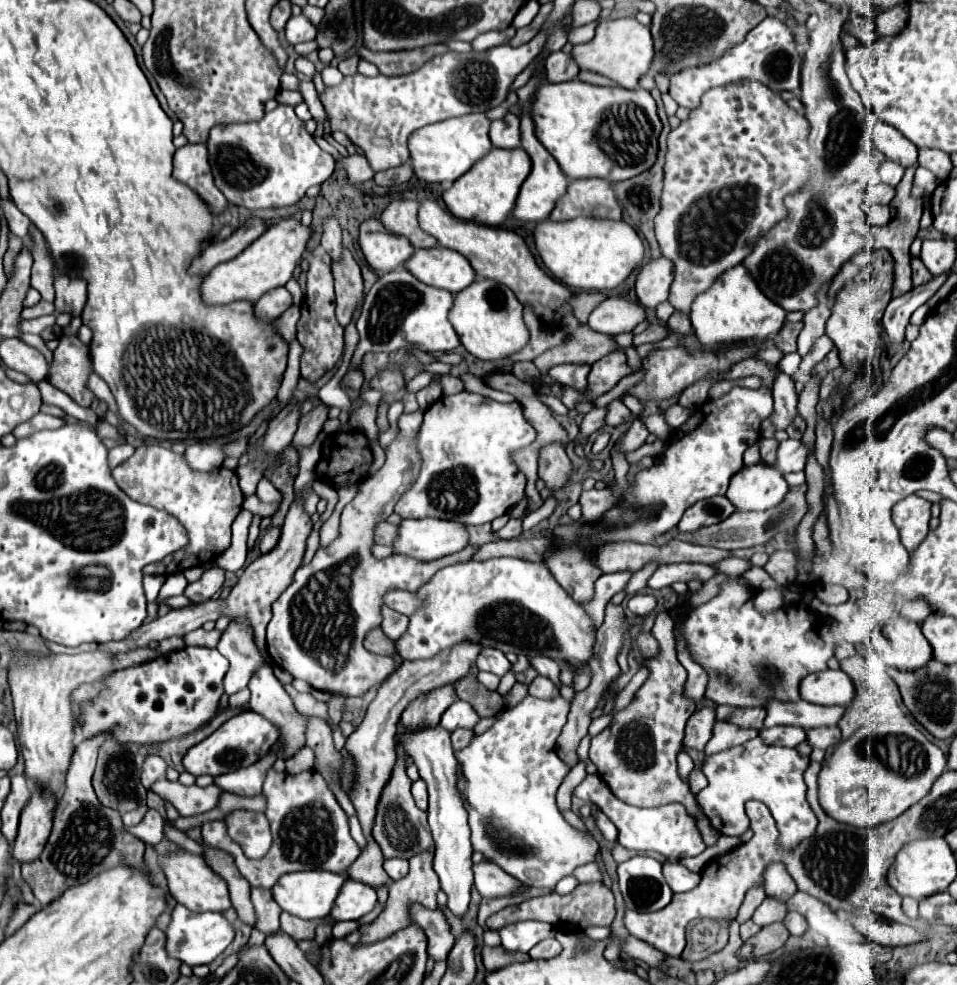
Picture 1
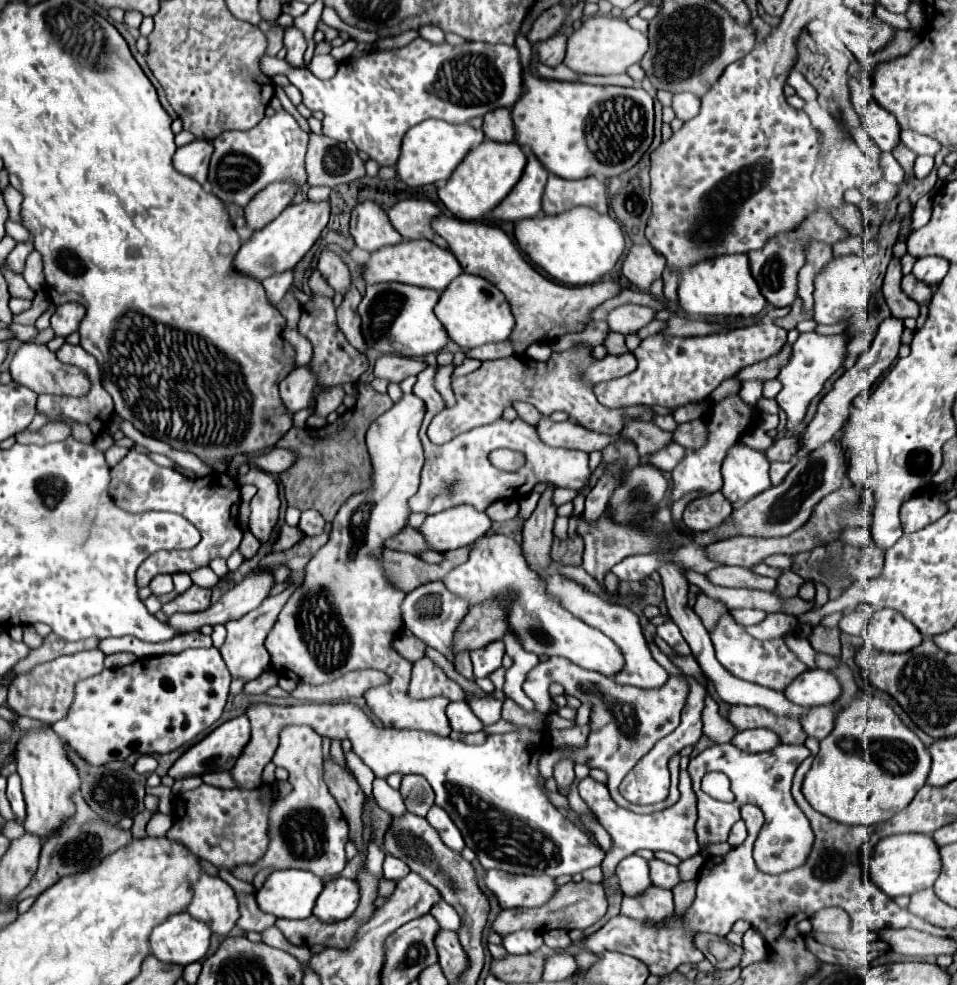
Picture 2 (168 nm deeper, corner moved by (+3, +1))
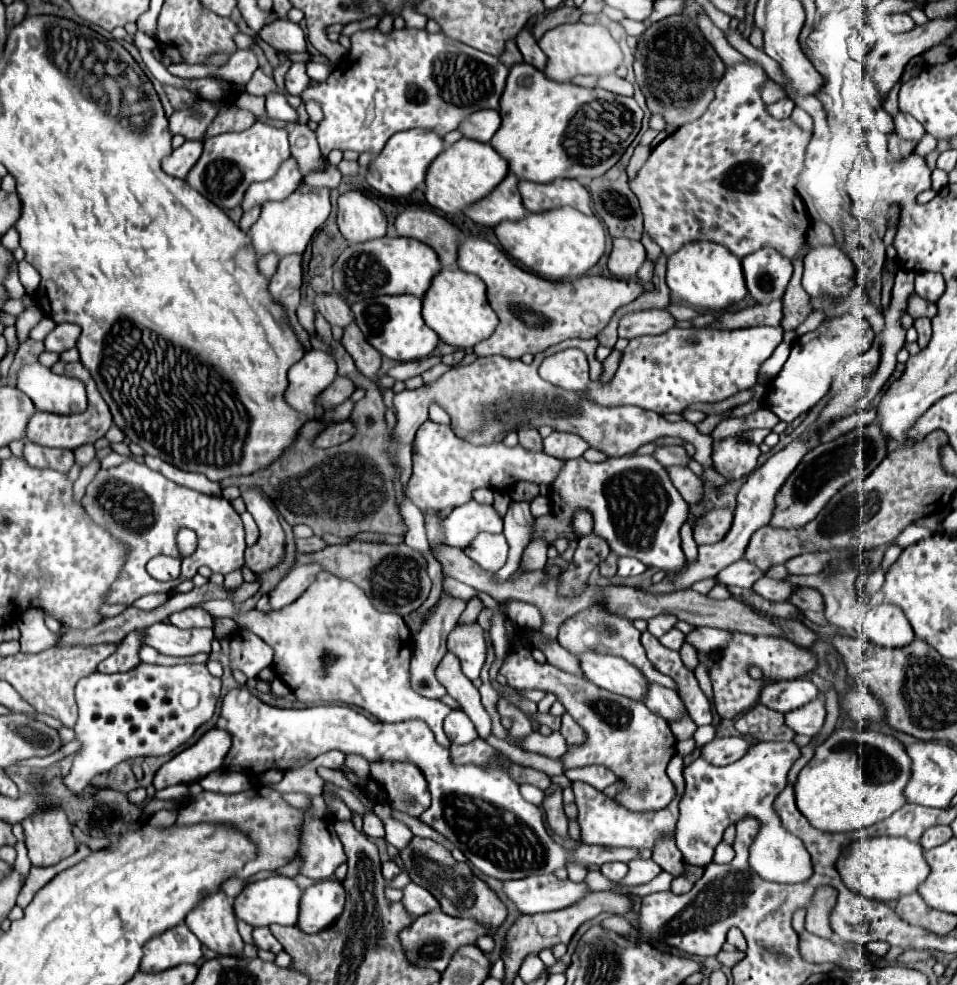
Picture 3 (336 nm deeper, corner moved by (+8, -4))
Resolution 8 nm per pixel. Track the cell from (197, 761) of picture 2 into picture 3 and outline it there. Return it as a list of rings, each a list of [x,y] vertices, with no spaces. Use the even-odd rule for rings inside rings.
[[[211,729],[201,739],[169,759],[153,779],[153,787],[165,789],[177,783],[195,783],[223,765],[223,757],[231,745],[231,737],[221,729]]]

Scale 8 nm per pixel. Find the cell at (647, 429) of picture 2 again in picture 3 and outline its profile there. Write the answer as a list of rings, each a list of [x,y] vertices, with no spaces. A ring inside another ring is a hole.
[[[675,445],[661,447],[661,449],[657,449],[653,455],[655,455],[655,459],[657,459],[663,467],[671,467],[671,465],[687,467],[687,465],[689,465],[689,459],[691,459],[683,447],[675,447]]]

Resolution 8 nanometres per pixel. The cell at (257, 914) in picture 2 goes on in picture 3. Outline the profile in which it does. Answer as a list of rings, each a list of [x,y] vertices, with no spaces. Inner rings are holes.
[[[257,927],[257,929],[253,929],[253,939],[255,939],[255,945],[259,949],[267,949],[267,951],[271,951],[275,955],[283,949],[281,943],[271,935],[269,927]]]

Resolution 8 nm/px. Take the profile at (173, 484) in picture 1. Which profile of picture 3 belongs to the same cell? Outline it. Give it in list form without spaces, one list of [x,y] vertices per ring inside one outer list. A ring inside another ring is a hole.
[[[129,459],[123,465],[101,469],[87,485],[81,503],[87,517],[95,525],[107,529],[111,537],[115,537],[127,549],[127,559],[105,597],[105,603],[109,605],[119,603],[129,607],[133,605],[133,601],[137,601],[143,595],[169,593],[181,581],[193,579],[193,575],[201,565],[207,565],[213,573],[221,573],[221,575],[227,575],[245,565],[243,521],[229,501],[225,501],[223,497],[209,497],[191,491],[187,487],[181,487],[137,461]],[[179,529],[191,529],[197,533],[197,549],[193,551],[193,555],[181,557],[177,547]],[[155,555],[179,557],[181,575],[165,583],[155,581],[145,569],[147,561],[153,559]]]

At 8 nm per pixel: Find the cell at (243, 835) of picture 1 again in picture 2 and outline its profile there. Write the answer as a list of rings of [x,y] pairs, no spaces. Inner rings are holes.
[[[202,784],[196,790],[184,792],[180,794],[180,798],[176,800],[176,824],[168,830],[166,838],[172,842],[180,842],[184,844],[194,856],[200,856],[208,862],[212,862],[214,866],[224,866],[232,872],[232,868],[238,862],[256,862],[268,848],[268,804],[262,804],[258,800],[260,792],[244,792],[240,788],[216,788],[216,786],[208,786]]]

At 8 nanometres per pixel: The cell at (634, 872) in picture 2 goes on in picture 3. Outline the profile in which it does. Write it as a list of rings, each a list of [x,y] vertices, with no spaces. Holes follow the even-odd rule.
[[[607,863],[607,865],[601,865],[599,871],[611,881],[621,881],[627,873],[627,865],[625,863]]]

